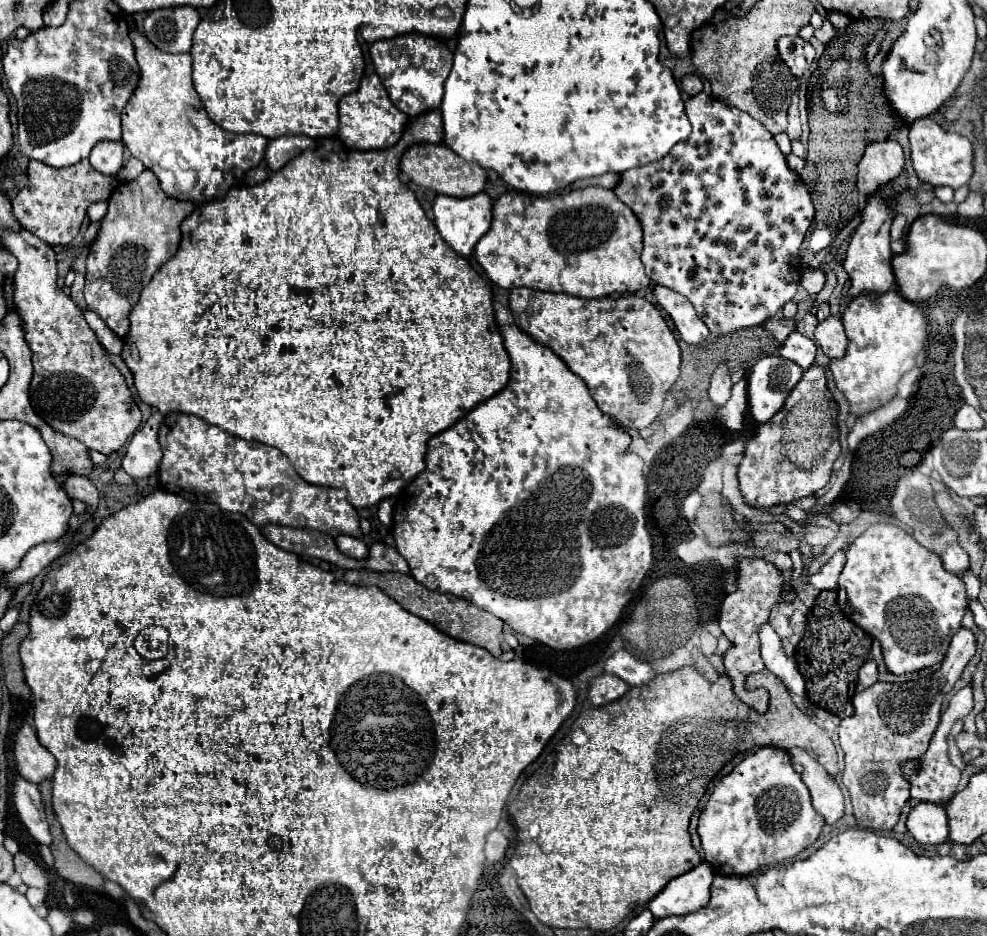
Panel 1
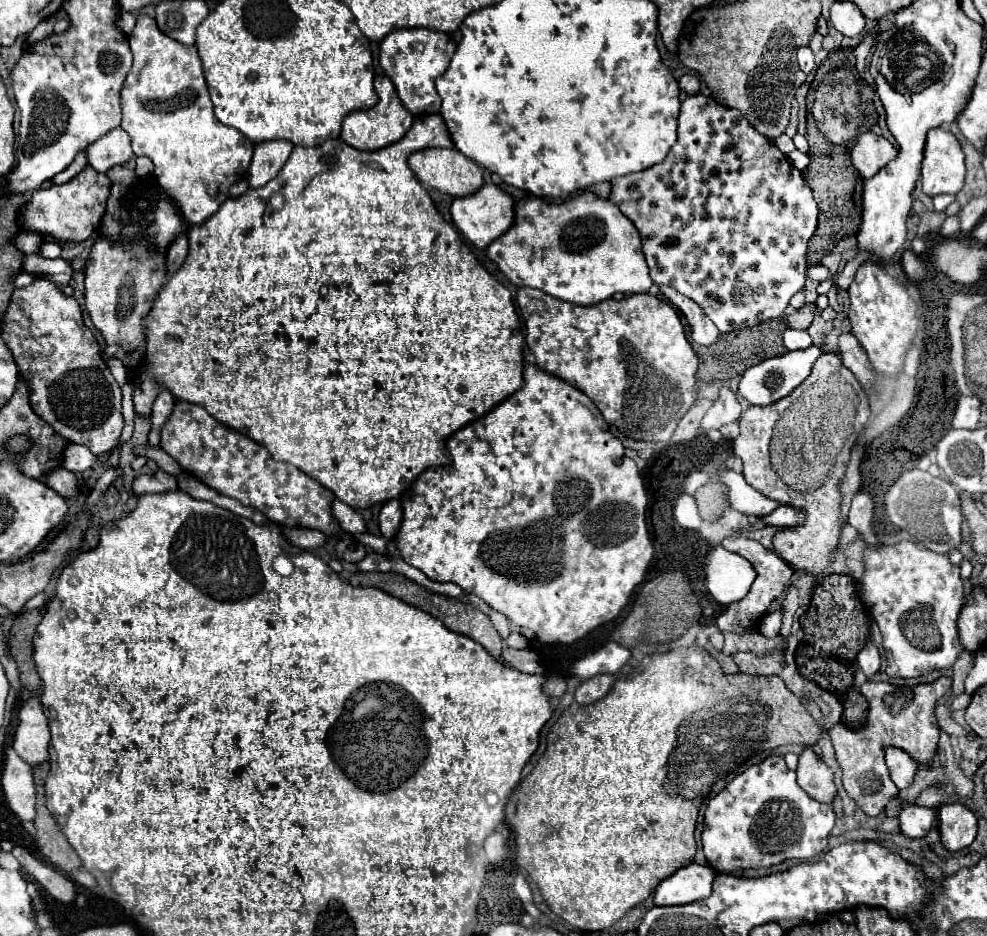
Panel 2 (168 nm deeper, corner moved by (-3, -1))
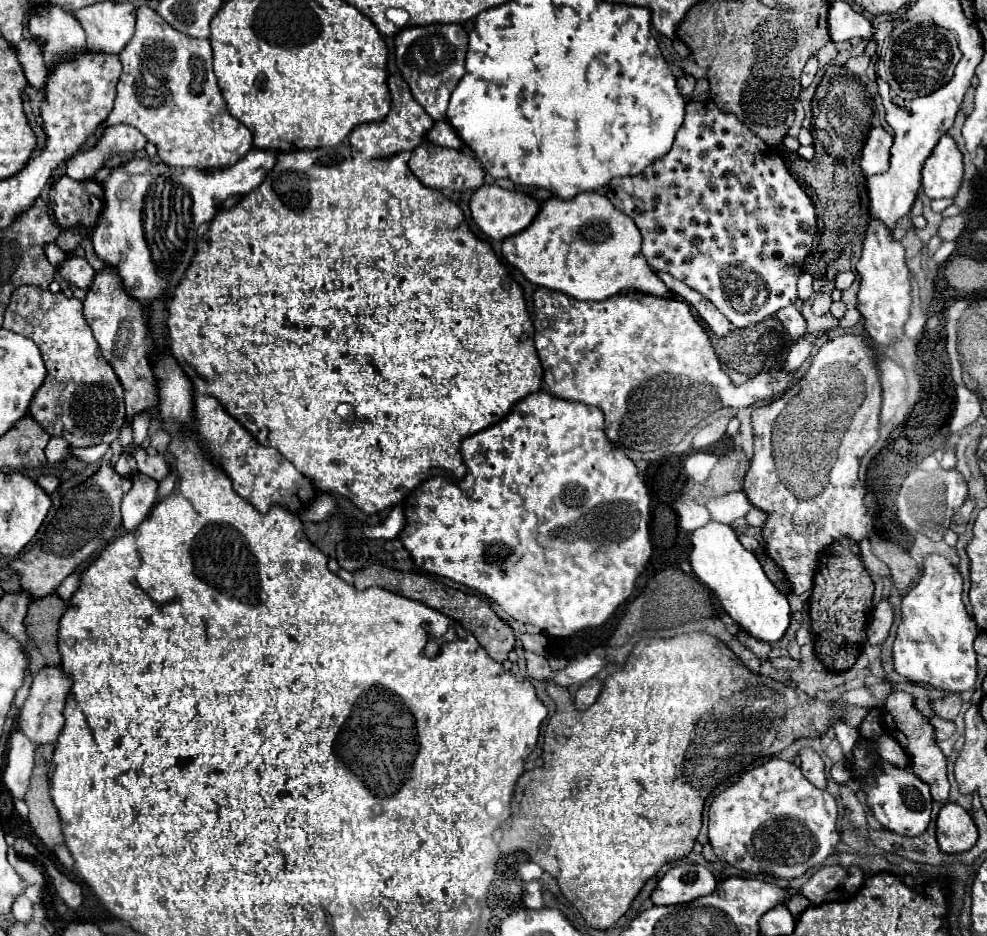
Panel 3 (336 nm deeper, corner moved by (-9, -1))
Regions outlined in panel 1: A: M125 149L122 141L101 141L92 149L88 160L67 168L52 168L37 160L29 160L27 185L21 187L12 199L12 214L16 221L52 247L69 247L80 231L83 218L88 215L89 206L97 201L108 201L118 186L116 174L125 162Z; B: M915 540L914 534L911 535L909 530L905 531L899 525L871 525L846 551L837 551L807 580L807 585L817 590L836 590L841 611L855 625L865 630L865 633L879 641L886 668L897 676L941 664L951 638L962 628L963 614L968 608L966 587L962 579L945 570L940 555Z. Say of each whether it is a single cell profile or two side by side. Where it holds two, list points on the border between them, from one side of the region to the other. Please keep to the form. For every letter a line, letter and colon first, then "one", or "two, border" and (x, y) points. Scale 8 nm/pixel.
A: two, border (88, 159), (95, 169), (115, 176)
B: two, border (846, 551), (844, 564), (837, 577), (836, 589)

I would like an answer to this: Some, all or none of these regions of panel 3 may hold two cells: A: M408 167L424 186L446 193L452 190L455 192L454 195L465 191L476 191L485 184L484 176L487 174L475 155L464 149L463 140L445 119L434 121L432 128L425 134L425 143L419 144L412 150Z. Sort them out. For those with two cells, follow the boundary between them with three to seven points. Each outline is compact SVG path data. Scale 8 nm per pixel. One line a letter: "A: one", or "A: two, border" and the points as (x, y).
A: two, border (425, 141), (444, 146), (463, 149)

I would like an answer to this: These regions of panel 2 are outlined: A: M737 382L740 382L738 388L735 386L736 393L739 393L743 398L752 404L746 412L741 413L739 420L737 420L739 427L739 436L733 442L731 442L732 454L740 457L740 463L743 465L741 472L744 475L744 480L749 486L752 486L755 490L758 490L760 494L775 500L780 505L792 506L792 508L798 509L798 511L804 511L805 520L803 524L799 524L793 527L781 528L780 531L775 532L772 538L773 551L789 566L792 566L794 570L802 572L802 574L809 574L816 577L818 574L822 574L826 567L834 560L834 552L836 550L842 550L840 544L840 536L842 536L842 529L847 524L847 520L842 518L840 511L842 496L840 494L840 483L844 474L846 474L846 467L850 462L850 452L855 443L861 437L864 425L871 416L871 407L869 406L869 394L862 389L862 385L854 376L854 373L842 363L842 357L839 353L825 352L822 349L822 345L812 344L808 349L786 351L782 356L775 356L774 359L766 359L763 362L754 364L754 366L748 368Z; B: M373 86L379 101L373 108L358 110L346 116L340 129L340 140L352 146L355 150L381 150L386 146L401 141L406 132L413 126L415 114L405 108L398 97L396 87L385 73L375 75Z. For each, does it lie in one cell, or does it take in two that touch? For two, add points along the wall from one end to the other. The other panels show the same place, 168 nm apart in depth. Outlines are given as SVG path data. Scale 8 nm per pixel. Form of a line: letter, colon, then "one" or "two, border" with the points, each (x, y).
A: two, border (824, 352), (813, 362), (809, 374), (786, 395), (766, 405), (752, 405)
B: one

